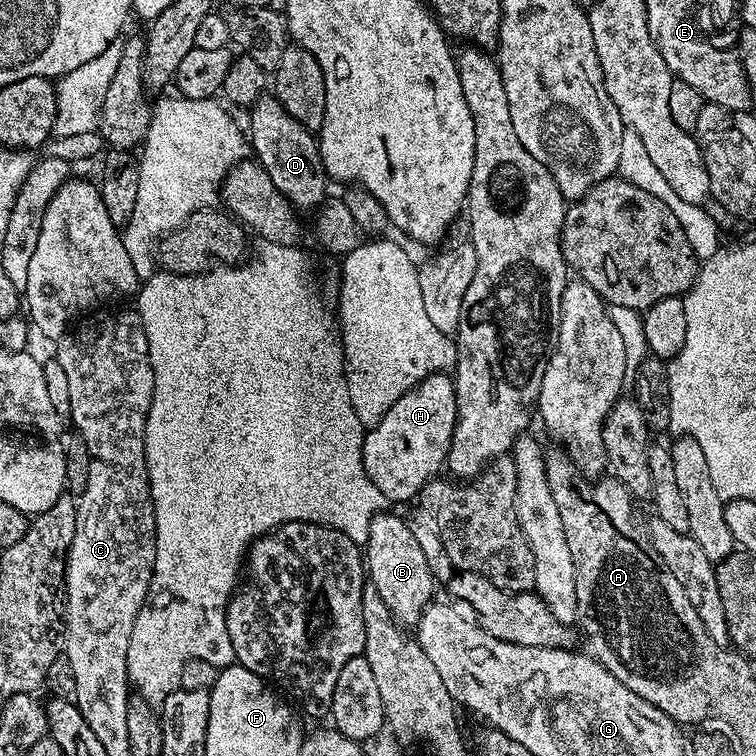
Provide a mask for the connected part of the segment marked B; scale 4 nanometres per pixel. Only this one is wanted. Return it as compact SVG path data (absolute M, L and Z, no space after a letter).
M388 510L381 511L370 522L366 541L366 576L401 626L414 626L420 621L424 609L433 603L432 591L438 588L414 534L410 534L405 517L391 516Z

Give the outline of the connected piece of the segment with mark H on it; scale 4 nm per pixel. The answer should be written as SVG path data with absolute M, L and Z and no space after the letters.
M435 372L434 375L425 378L421 384L414 386L386 414L379 420L375 428L369 428L364 434L362 446L362 462L370 482L382 490L385 501L412 500L419 497L422 489L427 486L429 480L437 475L439 468L445 467L450 442L456 425L456 385L451 375Z

